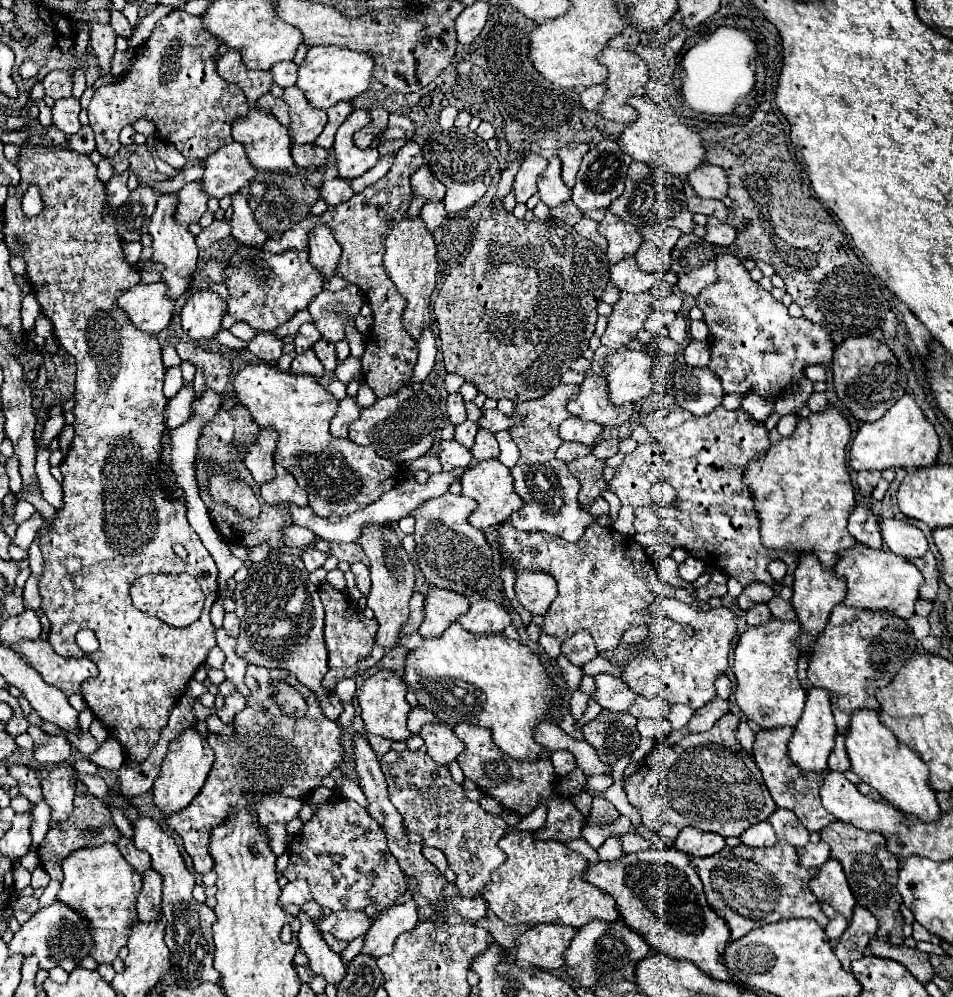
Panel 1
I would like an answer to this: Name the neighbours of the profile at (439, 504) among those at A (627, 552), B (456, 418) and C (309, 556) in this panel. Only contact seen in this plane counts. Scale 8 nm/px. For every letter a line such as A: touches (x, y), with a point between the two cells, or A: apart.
A: touches (499, 560)
B: apart
C: apart

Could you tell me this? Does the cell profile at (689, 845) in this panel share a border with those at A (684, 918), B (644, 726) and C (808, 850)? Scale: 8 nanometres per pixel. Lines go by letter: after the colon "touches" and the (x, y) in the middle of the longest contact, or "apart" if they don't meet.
A: touches (681, 851)
B: apart
C: apart

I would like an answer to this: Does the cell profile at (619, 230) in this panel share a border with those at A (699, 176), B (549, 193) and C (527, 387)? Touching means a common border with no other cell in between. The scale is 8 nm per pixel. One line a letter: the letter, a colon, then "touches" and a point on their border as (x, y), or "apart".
A: apart
B: apart
C: touches (606, 258)

